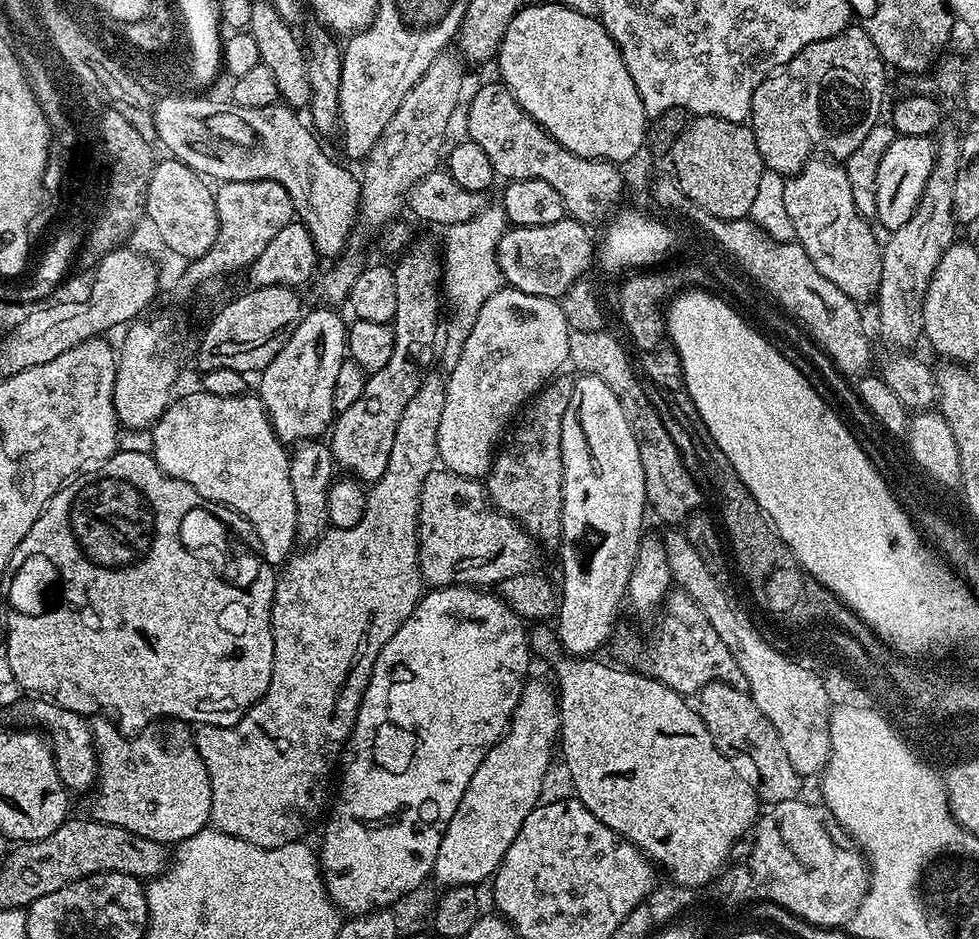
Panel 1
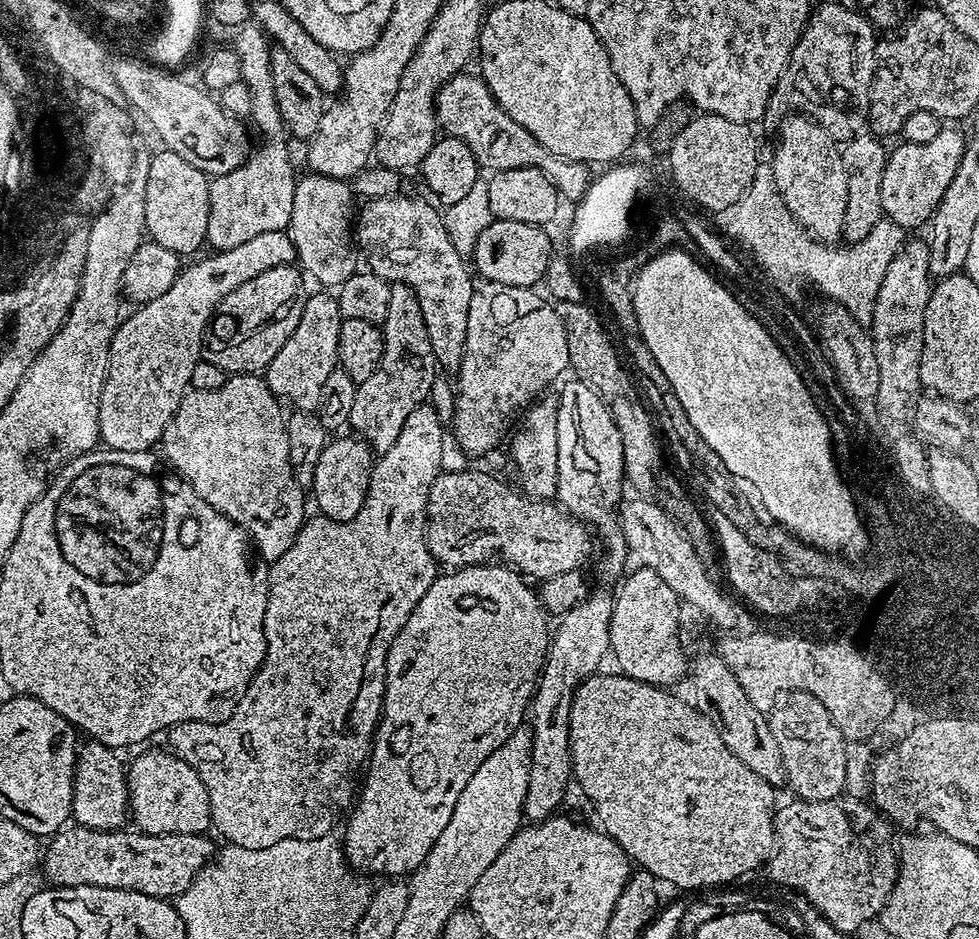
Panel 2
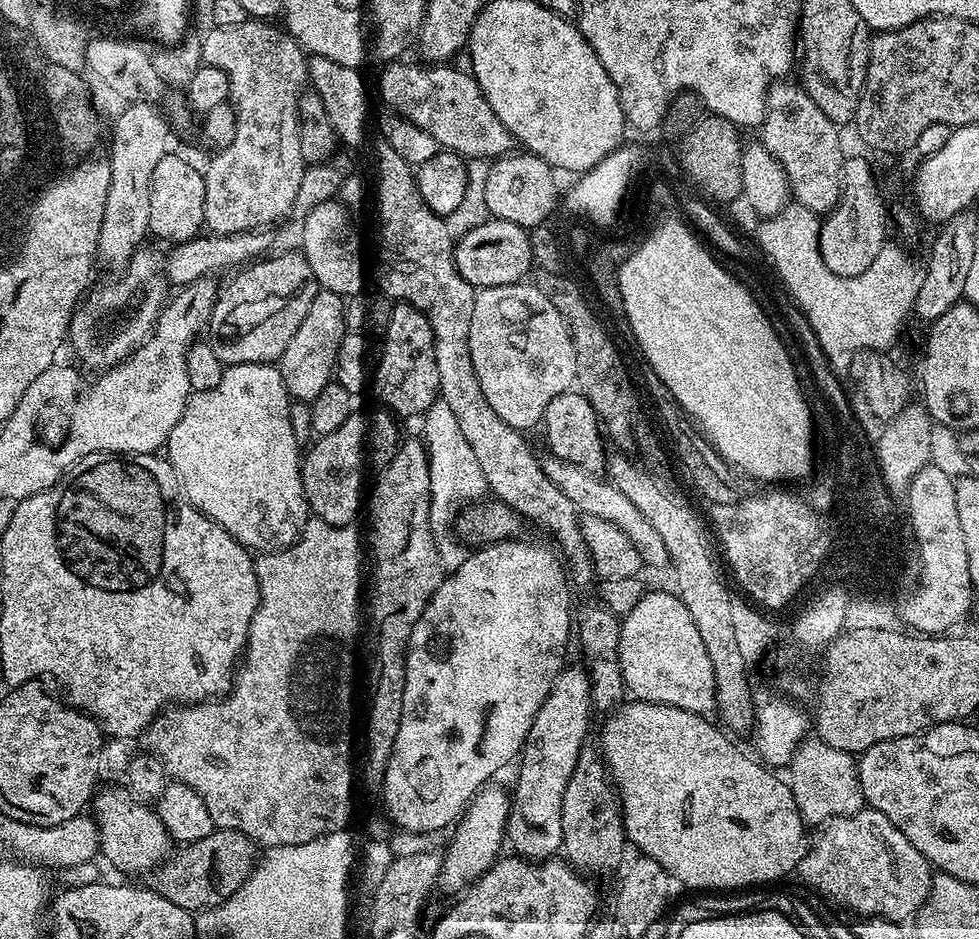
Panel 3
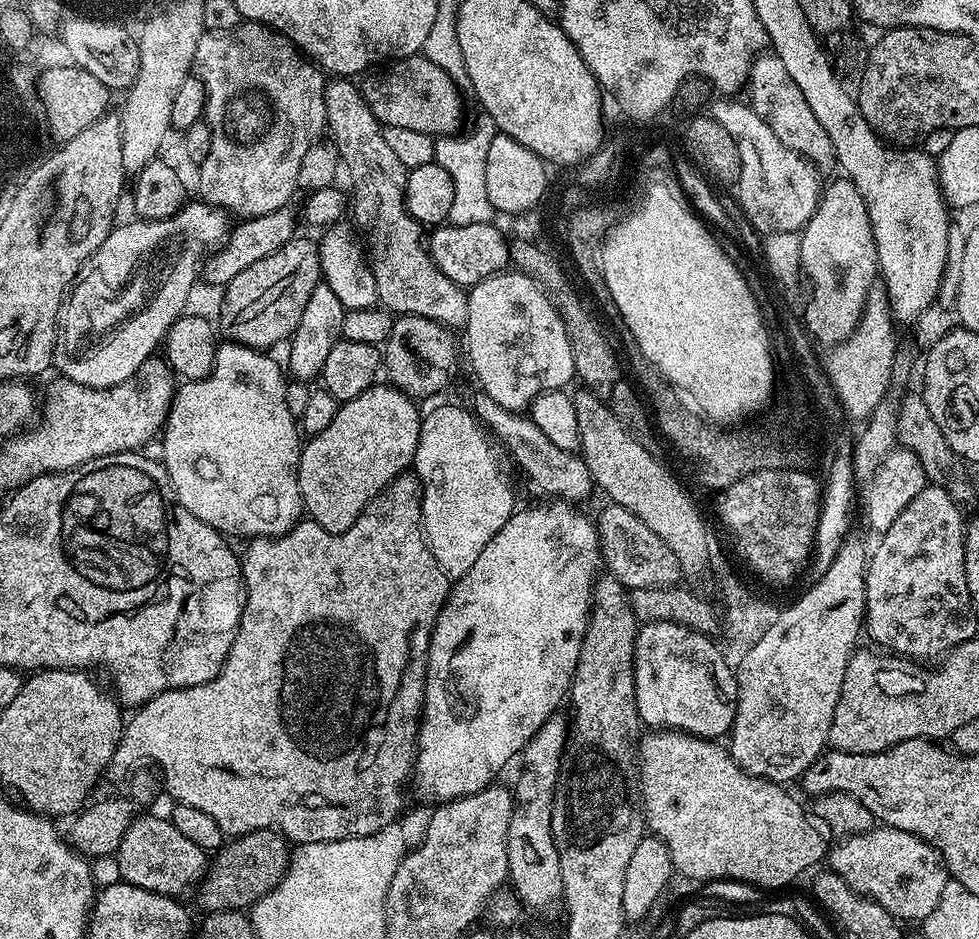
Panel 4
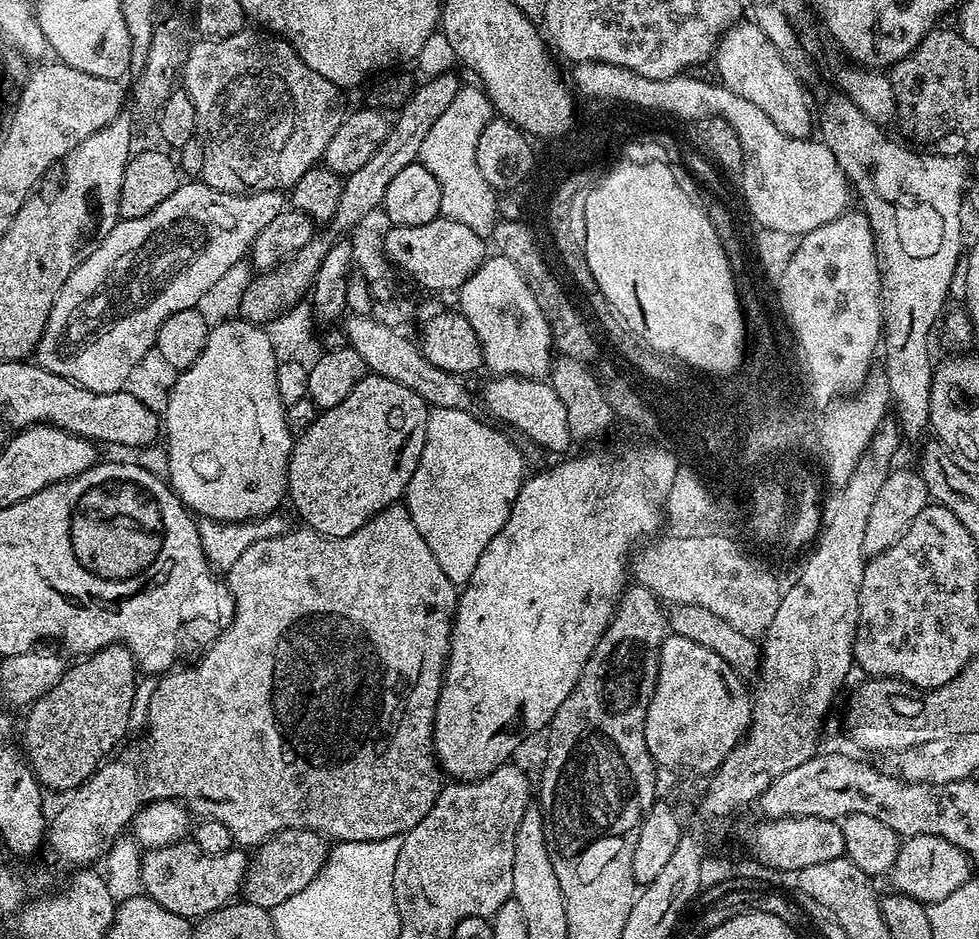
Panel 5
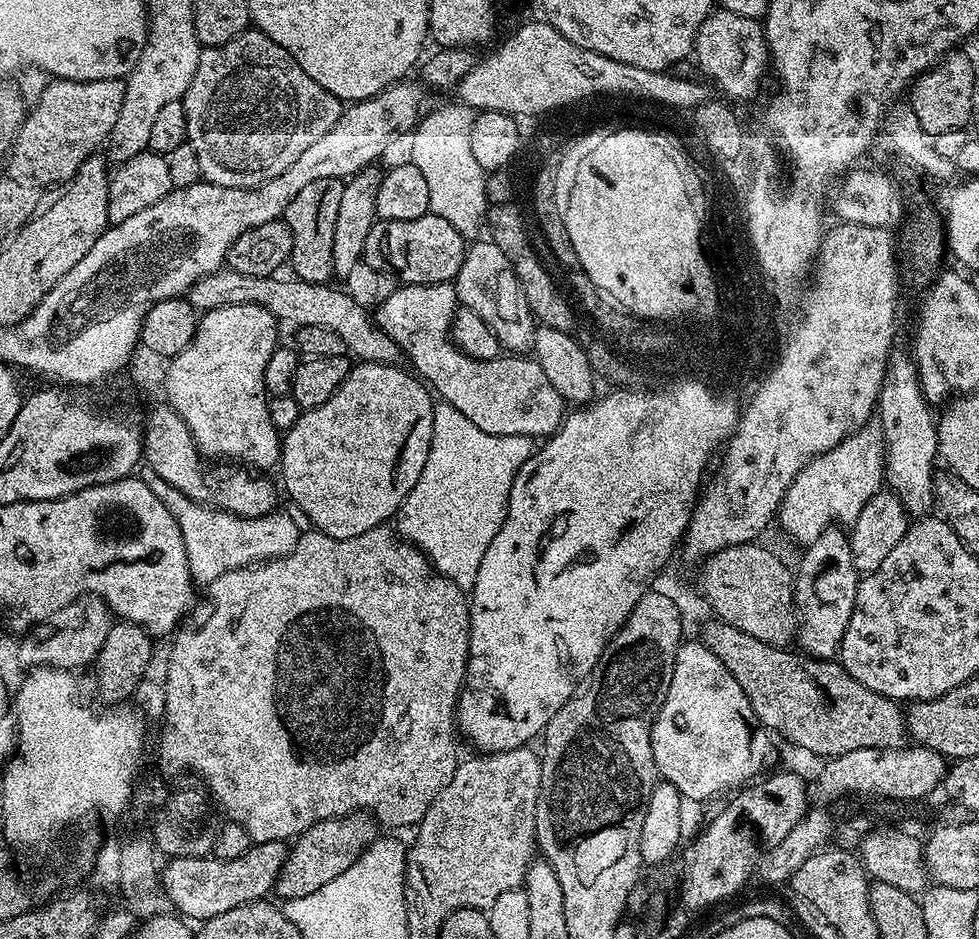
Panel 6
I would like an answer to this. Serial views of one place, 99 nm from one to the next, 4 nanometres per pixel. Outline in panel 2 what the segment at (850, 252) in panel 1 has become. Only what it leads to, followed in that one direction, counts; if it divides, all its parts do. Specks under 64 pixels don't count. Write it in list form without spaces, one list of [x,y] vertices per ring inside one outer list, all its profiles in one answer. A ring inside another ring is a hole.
[[[799,114],[789,115],[787,119],[780,128],[780,145],[770,157],[778,190],[794,218],[811,236],[829,246],[835,245],[835,240],[839,241],[844,234],[844,211],[848,205],[841,145],[817,120]]]

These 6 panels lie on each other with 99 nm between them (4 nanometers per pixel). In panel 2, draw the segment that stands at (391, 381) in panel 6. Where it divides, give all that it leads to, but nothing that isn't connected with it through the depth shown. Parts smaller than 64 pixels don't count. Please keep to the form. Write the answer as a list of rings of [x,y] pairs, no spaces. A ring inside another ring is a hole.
[[[352,434],[344,435],[329,439],[328,445],[322,450],[322,458],[318,460],[310,489],[311,499],[312,496],[316,499],[315,511],[333,524],[350,522],[350,518],[354,518],[358,510],[362,510],[374,463],[374,453],[363,440]]]

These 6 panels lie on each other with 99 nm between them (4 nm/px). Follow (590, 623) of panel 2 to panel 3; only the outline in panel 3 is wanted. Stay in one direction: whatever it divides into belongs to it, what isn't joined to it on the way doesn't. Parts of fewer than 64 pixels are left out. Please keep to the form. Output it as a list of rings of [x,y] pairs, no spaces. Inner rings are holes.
[[[565,666],[554,678],[542,706],[534,714],[530,734],[518,757],[520,769],[516,772],[516,785],[511,785],[512,805],[508,811],[507,843],[511,851],[534,861],[547,860],[561,851],[562,798],[566,794],[566,782],[574,774],[574,766],[581,752],[585,751],[584,739],[588,736],[588,719],[594,713],[592,683],[583,667]]]

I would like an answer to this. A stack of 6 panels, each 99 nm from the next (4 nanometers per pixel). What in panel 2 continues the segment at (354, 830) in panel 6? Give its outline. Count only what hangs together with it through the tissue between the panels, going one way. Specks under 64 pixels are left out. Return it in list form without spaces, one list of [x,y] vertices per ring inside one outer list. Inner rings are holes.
[[[68,826],[56,833],[47,841],[46,847],[42,852],[42,871],[49,885],[57,888],[73,888],[74,886],[102,886],[103,888],[121,888],[122,890],[134,890],[138,894],[150,894],[159,900],[168,900],[180,896],[194,882],[197,874],[204,869],[205,864],[209,863],[214,856],[214,847],[204,834],[158,834],[151,836],[145,832],[131,830],[113,830],[103,832],[102,830],[94,830],[93,828],[82,828],[79,826]]]

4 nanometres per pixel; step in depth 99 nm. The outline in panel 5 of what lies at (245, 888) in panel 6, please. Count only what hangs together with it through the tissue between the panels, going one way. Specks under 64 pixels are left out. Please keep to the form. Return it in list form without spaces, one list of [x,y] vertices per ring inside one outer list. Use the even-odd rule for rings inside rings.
[[[191,839],[161,848],[149,848],[141,855],[141,889],[158,906],[166,906],[170,914],[199,918],[231,904],[241,895],[250,856],[247,851],[233,850],[215,856],[206,854]]]

